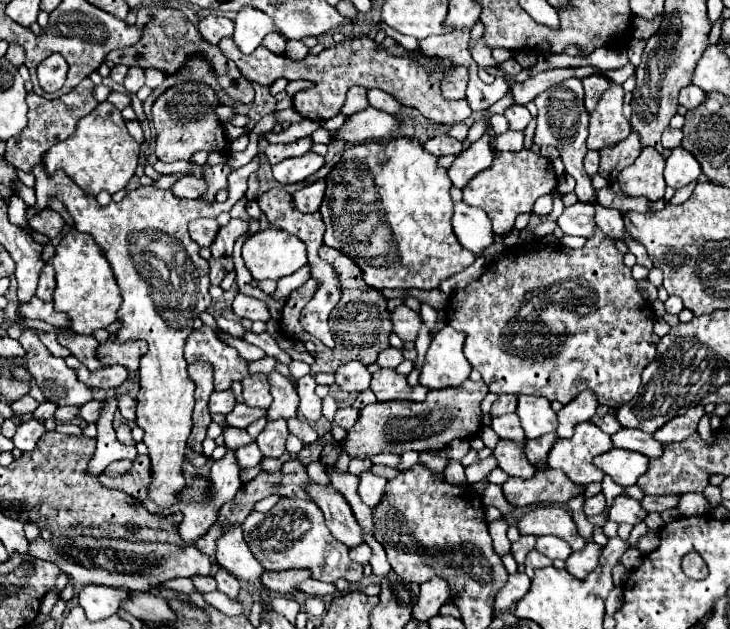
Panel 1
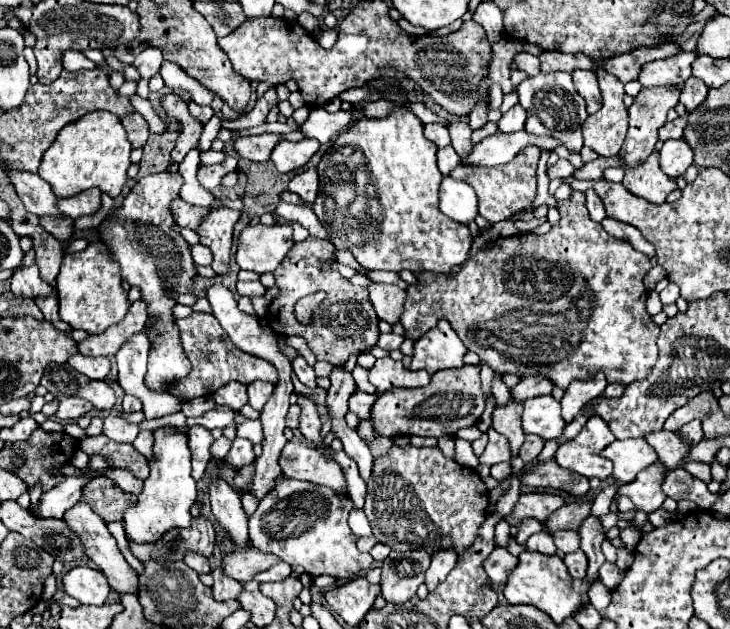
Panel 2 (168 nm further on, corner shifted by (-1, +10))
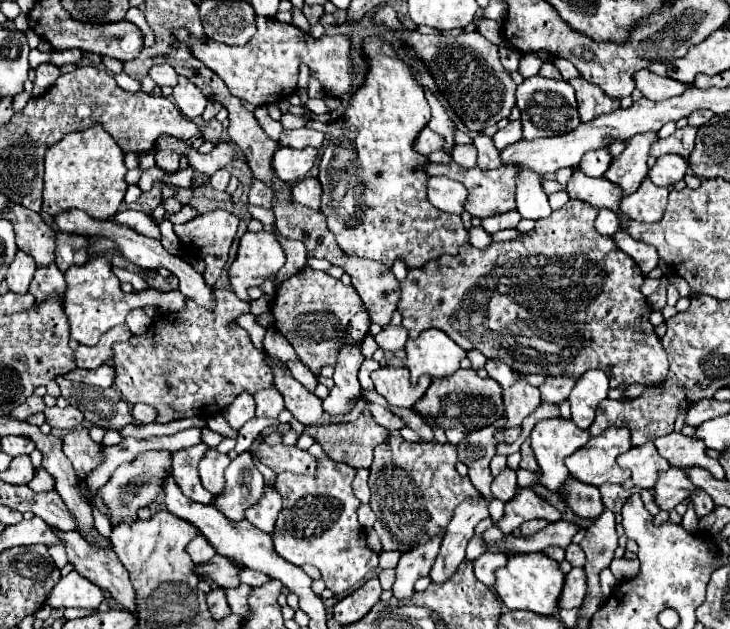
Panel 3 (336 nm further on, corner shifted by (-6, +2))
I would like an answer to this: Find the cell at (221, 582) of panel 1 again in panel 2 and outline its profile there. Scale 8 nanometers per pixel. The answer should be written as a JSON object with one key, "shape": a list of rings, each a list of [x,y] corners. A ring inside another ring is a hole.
{"shape":[[[216,569],[212,571],[212,577],[214,577],[214,585],[212,585],[212,597],[216,601],[228,601],[228,599],[236,599],[242,591],[242,583],[230,579],[224,575],[222,569]]]}

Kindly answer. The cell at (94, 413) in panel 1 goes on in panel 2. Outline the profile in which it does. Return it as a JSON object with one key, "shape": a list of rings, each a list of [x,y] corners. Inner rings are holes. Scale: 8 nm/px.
{"shape":[[[68,397],[68,399],[62,399],[60,405],[58,405],[58,411],[56,411],[56,417],[62,419],[62,421],[68,421],[68,419],[78,419],[82,417],[84,413],[88,413],[92,409],[92,403],[90,401],[84,401],[80,397]]]}

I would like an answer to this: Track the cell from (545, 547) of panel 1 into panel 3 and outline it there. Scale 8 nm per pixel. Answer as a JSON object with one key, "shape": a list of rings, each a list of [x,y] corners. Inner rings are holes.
{"shape":[[[569,543],[565,547],[567,551],[567,561],[573,565],[573,567],[583,567],[585,565],[585,553],[581,551],[581,547],[577,543]]]}

